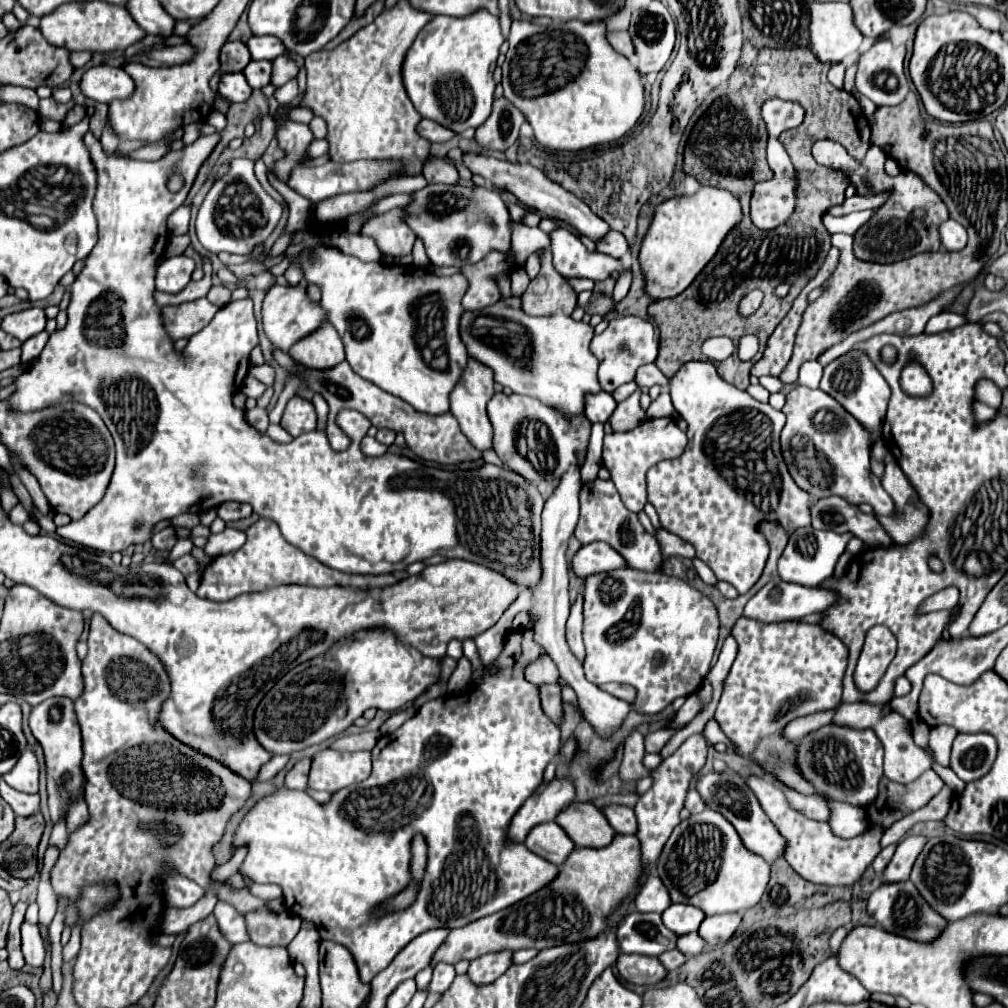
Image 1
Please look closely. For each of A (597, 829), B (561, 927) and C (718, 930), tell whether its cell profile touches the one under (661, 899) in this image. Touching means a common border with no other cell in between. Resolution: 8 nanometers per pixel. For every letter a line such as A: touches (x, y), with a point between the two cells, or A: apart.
A: apart
B: touches (638, 889)
C: apart

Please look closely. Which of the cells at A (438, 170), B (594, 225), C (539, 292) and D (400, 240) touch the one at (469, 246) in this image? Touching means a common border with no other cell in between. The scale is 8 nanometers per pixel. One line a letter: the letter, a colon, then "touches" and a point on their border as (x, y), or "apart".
A: touches (442, 183)
B: touches (496, 187)
C: apart
D: touches (407, 224)

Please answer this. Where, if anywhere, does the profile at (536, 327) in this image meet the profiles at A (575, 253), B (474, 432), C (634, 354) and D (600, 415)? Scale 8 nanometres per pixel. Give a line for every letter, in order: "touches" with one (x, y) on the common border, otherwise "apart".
A: apart
B: touches (485, 365)
C: touches (597, 361)
D: touches (585, 398)

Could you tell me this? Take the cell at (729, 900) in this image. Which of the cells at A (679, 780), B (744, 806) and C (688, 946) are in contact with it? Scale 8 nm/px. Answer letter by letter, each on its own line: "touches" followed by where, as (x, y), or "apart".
A: touches (664, 843)
B: touches (738, 835)
C: apart

